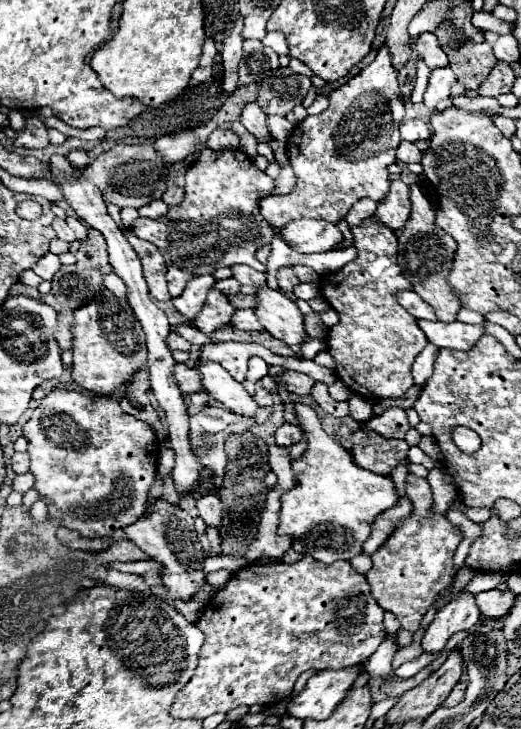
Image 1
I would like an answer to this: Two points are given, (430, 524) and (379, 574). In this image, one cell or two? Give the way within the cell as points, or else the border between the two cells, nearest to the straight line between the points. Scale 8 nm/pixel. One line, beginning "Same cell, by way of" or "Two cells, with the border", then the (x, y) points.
Same cell, by way of (427, 540)

